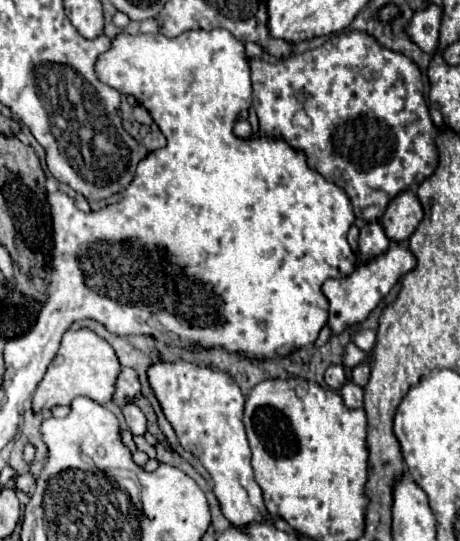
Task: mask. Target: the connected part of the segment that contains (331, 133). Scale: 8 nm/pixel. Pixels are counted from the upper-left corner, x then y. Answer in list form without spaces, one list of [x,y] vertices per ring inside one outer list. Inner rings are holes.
[[[358,30],[344,32],[330,38],[320,48],[296,54],[288,60],[266,62],[262,58],[252,58],[248,66],[260,134],[280,136],[294,148],[304,150],[310,168],[346,190],[356,218],[366,222],[380,220],[396,194],[406,188],[416,188],[436,170],[436,128],[422,96],[422,72],[414,60],[380,46],[370,34]],[[298,110],[310,116],[310,130],[292,124],[292,116]]]

